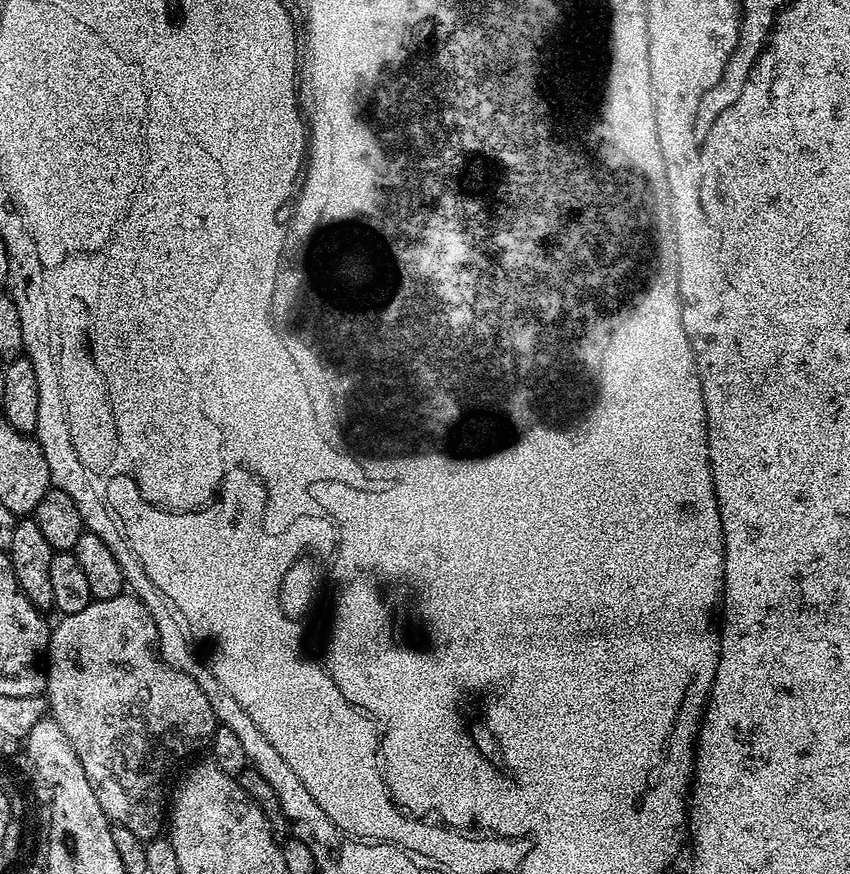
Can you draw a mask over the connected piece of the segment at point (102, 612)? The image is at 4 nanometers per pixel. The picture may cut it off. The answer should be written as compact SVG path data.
M121 594L114 598L105 600L93 600L86 610L78 610L78 614L60 616L55 621L48 637L48 651L46 653L46 699L48 701L48 712L51 719L62 726L66 738L70 738L70 746L74 746L74 754L78 754L78 762L82 762L82 770L86 770L86 782L90 782L90 790L94 790L94 798L98 798L98 806L107 814L109 821L118 827L125 827L130 830L138 839L150 841L157 839L160 832L166 828L166 800L164 804L164 787L168 784L168 775L183 762L187 756L195 752L211 749L212 739L218 727L216 715L210 706L210 698L202 694L202 686L194 682L182 670L170 666L160 657L156 647L156 627L150 610L131 594Z

